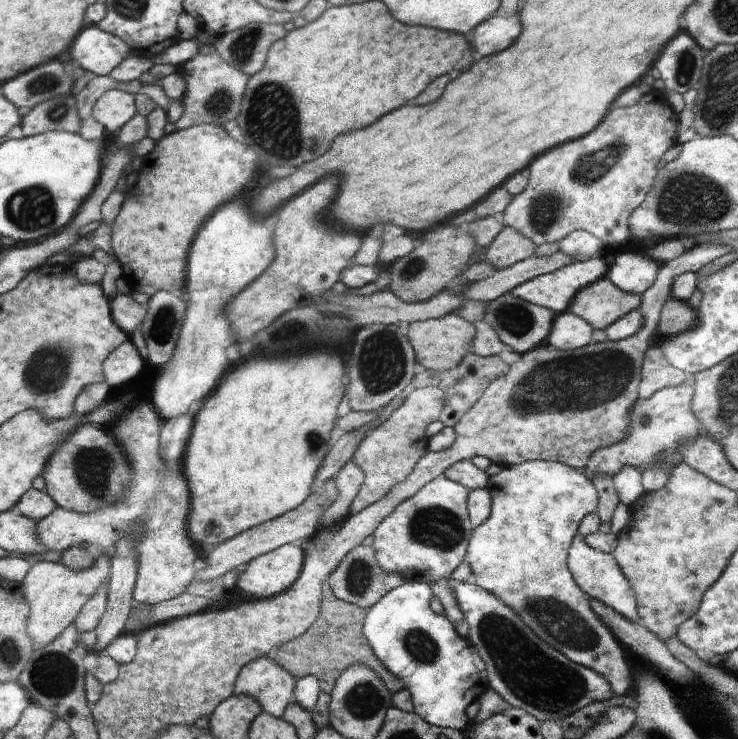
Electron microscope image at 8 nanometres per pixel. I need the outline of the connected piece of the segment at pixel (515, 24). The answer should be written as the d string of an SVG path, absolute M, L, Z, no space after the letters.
M517 11L509 17L492 16L484 20L482 26L484 28L476 28L476 32L470 36L472 48L482 56L490 56L508 48L520 34L522 24Z

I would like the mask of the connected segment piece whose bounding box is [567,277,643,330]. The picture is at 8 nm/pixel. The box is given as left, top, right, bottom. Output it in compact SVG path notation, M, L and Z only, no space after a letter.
M604 277L579 291L567 312L584 318L594 330L604 330L629 312L635 311L642 302L643 294L622 292Z

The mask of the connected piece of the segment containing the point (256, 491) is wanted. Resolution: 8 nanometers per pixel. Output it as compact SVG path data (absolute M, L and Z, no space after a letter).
M316 350L304 356L288 358L252 358L236 368L208 396L202 410L196 414L194 430L186 448L186 476L190 486L192 516L188 530L192 540L203 548L213 548L220 542L262 522L270 522L311 496L316 472L323 466L330 448L330 430L336 422L336 408L348 384L347 368L342 360L326 350Z

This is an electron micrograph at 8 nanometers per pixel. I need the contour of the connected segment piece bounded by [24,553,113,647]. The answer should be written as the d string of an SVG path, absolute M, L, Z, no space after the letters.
M103 553L96 564L86 570L72 570L62 561L40 561L33 565L24 582L24 592L32 606L29 632L36 646L48 646L56 642L79 619L80 612L100 592L100 588L112 582L112 559L112 555Z

